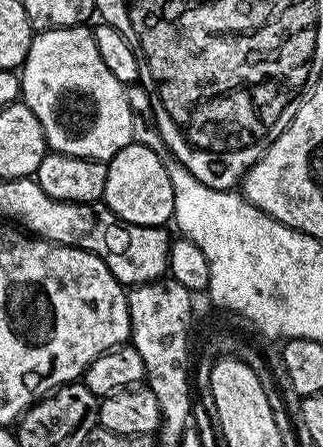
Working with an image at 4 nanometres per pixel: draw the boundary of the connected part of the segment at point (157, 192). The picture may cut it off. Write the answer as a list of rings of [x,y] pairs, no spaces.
[[[125,145],[108,163],[108,183],[102,201],[121,222],[165,226],[165,221],[169,222],[174,215],[174,196],[163,154],[143,145]]]

